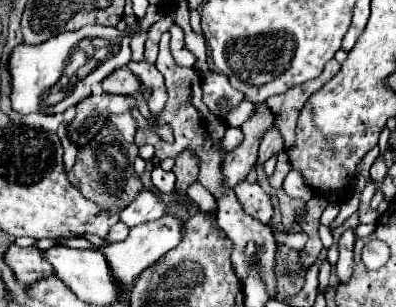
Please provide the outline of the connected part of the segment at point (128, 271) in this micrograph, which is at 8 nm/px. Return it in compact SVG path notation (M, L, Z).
M163 216L159 220L153 220L153 222L145 222L145 224L139 224L135 228L131 228L129 236L119 242L119 244L109 244L107 248L96 247L91 242L84 238L57 238L56 241L59 245L67 246L70 248L91 248L95 250L103 250L105 258L109 260L109 266L113 270L113 276L117 276L117 280L123 284L125 290L131 288L131 282L149 266L153 266L165 252L169 252L171 248L175 248L179 244L183 236L183 220L179 220L177 216Z

